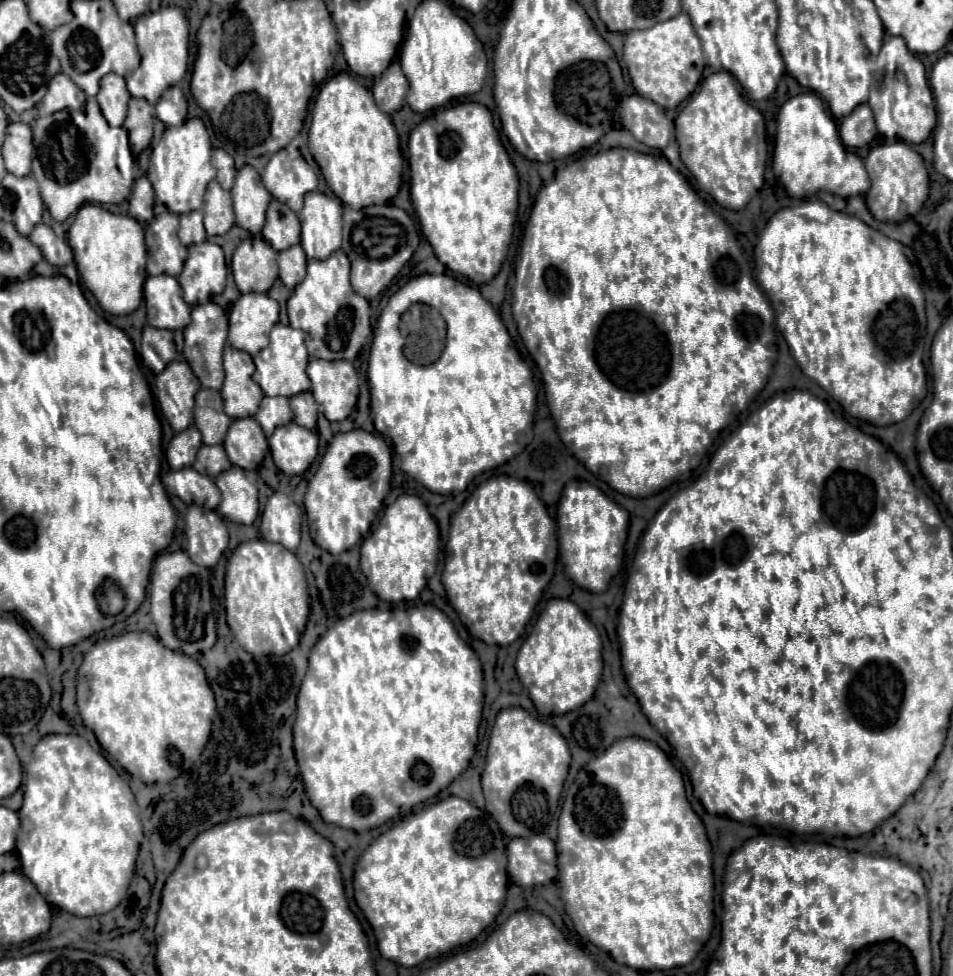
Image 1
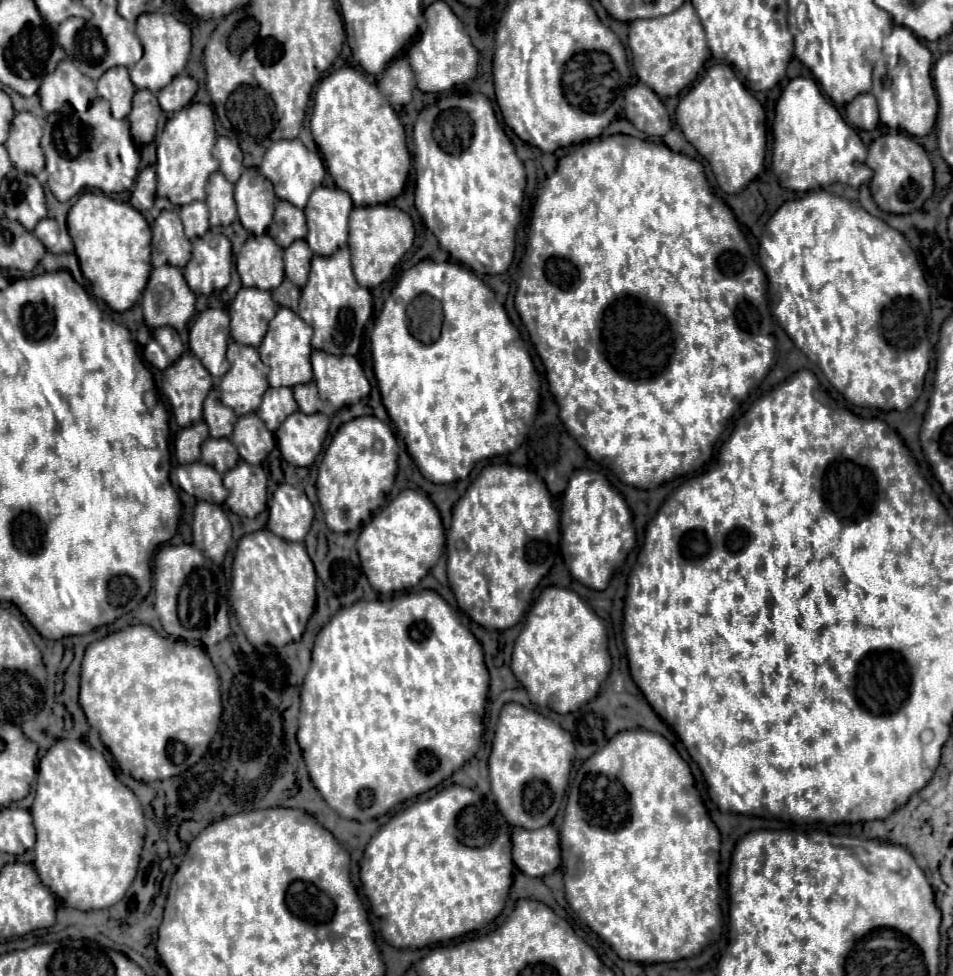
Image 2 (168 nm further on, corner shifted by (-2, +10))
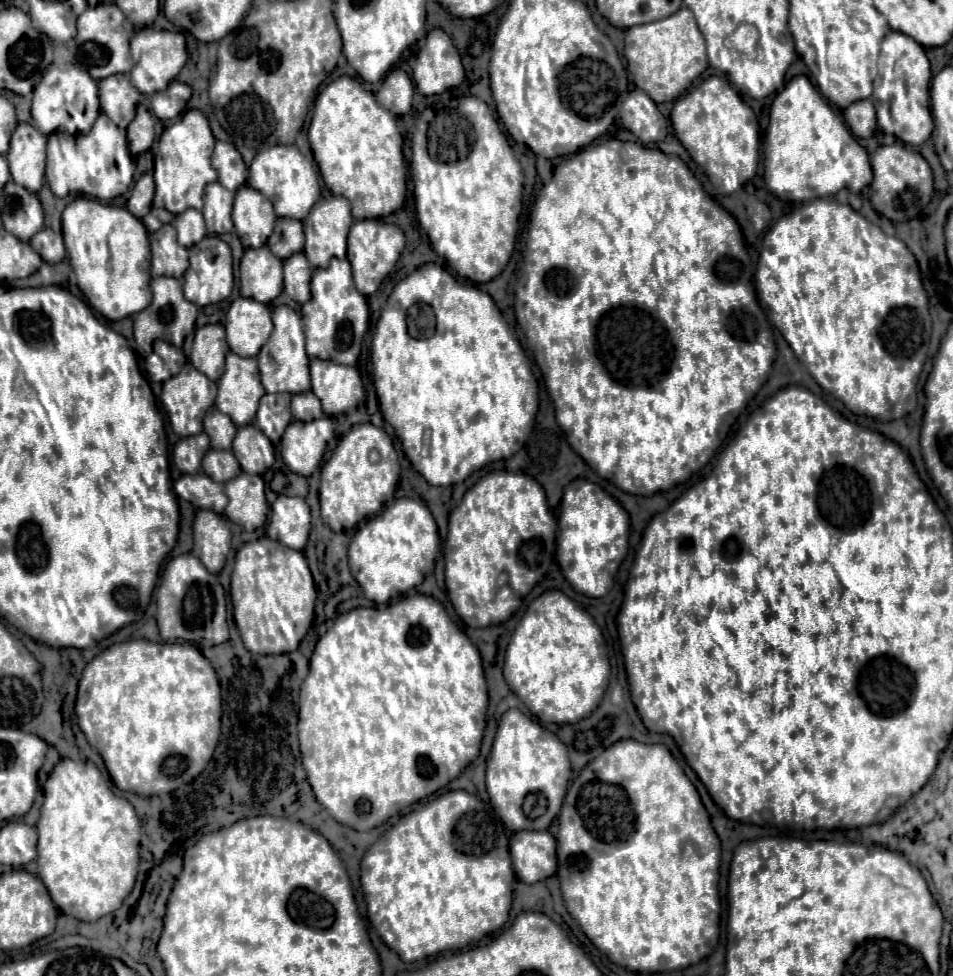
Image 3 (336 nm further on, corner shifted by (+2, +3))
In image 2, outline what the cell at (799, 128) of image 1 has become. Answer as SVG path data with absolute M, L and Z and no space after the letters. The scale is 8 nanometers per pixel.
M811 77L793 79L781 93L773 123L773 171L781 187L813 191L829 187L831 183L845 183L855 189L865 184L871 190L873 171L867 167L869 145L843 121L835 105Z

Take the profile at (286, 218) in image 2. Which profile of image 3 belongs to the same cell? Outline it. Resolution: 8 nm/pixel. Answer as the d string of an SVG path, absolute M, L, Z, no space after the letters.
M279 218L273 234L269 236L267 246L281 260L289 258L293 252L301 252L301 248L305 246L301 222L291 220L291 218Z

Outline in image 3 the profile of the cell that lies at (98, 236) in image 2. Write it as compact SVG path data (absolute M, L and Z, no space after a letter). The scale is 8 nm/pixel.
M75 198L63 210L63 238L67 259L77 276L77 286L101 316L107 320L121 320L149 306L149 236L141 220L137 220L127 208Z

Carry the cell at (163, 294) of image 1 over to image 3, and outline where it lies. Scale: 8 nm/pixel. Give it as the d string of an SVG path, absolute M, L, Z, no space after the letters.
M157 276L151 280L151 290L153 290L153 302L135 316L133 322L133 332L135 332L135 342L145 354L151 354L153 350L153 340L165 340L173 346L183 346L185 336L195 328L197 320L197 306L189 300L183 298L183 288L177 278L167 278L167 276Z

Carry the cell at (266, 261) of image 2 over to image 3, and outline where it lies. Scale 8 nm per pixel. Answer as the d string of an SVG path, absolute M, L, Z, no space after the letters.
M265 246L245 250L239 266L241 296L253 298L261 304L275 300L283 290L281 264L283 262L277 260L277 256L273 256Z

